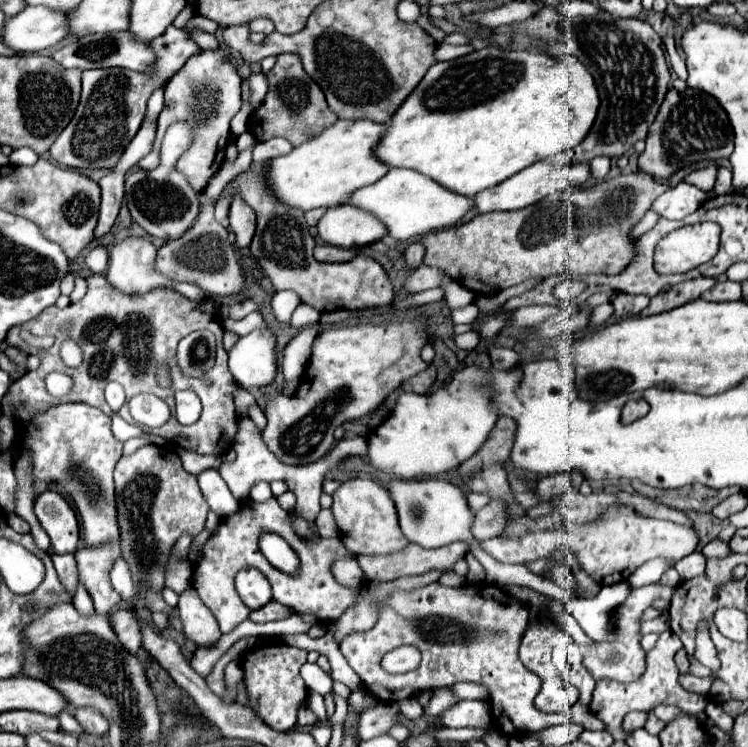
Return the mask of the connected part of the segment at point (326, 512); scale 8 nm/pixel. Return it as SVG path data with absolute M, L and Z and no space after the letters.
M321 509L316 520L318 534L322 537L334 537L338 535L338 527L336 525L331 509Z

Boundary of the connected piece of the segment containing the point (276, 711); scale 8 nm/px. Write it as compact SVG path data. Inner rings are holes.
M286 643L270 647L254 647L242 655L242 671L250 695L250 707L274 729L288 731L296 725L296 713L306 701L306 683L300 677L300 667L306 663L306 651Z

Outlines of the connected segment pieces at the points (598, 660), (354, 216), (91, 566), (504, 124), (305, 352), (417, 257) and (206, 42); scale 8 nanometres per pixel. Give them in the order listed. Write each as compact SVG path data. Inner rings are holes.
M646 585L646 587L638 587L630 593L628 601L624 601L622 607L618 607L614 611L614 617L608 621L608 631L614 635L614 641L606 641L606 643L590 643L588 647L582 649L582 663L584 667L592 673L594 679L614 679L614 681L630 681L636 679L638 675L642 675L644 671L644 649L640 647L640 617L642 613L656 601L656 599L666 599L670 601L672 593L676 587L668 587L668 585Z
M338 205L326 211L318 223L318 233L322 241L336 247L364 247L380 241L388 231L386 225L376 219L376 215L356 207Z
M114 541L98 547L82 547L76 553L80 583L86 585L96 611L108 613L110 609L116 609L122 601L122 597L112 589L108 577L114 561L120 555L120 545Z
M490 45L490 47L484 47L480 51L474 51L470 55L464 55L464 57L458 57L454 61L444 61L444 63L434 63L428 73L424 75L424 79L420 81L420 85L408 95L408 99L402 103L402 109L398 109L394 113L394 117L390 119L388 123L388 131L382 139L382 143L378 143L376 147L376 155L378 159L384 159L390 167L406 167L406 169L414 169L430 179L434 179L436 183L442 183L442 187L450 189L450 191L456 191L460 195L466 195L466 197L474 197L476 193L488 189L488 187L494 187L496 183L516 175L518 171L526 169L528 165L536 163L536 161L542 161L546 157L552 157L556 153L562 153L566 149L572 149L576 147L578 143L582 143L582 139L588 135L594 119L596 119L596 113L598 113L598 107L600 107L600 99L598 99L598 89L596 89L596 83L594 83L594 77L590 75L590 71L572 55L564 55L568 57L568 65L562 65L558 57L550 57L546 53L540 53L540 51L516 51L516 49L498 49L496 45Z
M306 328L288 343L282 357L282 373L286 379L294 379L304 373L304 365L308 363L311 345L316 335L317 331L314 328Z
M412 243L412 245L408 245L404 257L406 257L406 269L416 269L416 267L422 265L424 247L420 243Z
M198 27L190 29L190 33L192 33L192 39L198 43L200 49L218 49L218 41L216 41L214 35L210 35L210 33L206 33Z

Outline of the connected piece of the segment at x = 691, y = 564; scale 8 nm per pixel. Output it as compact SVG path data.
M696 551L694 555L688 555L686 559L680 559L676 563L676 571L680 575L680 583L698 577L704 569L706 569L706 557L700 551Z

